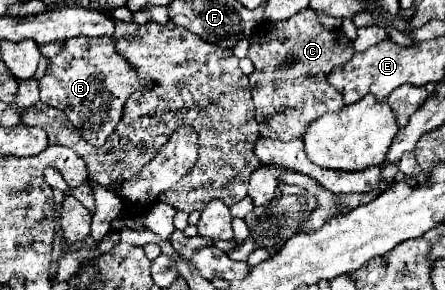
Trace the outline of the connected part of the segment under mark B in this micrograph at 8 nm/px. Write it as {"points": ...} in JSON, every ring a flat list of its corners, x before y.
{"points":[[74,37,68,39,62,51,48,61,40,83,40,101,66,113,68,121,94,147,106,143,116,123,122,117,124,103,134,91,142,91,142,81,136,69,128,67,118,55,110,37]]}

